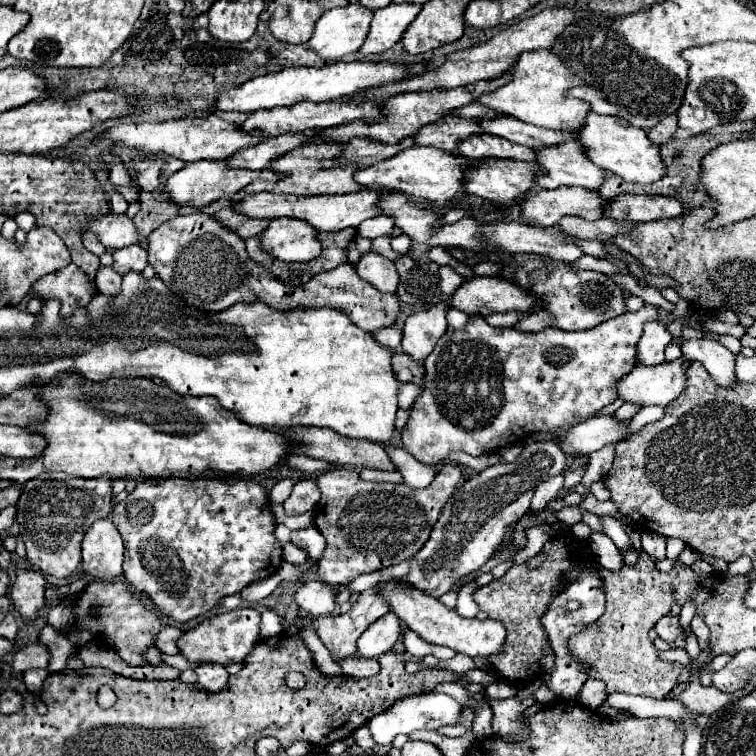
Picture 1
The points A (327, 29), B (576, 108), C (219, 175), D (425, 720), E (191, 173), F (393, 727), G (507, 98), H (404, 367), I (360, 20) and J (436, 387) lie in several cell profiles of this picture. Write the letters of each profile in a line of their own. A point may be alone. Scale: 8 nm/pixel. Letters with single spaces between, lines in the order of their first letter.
A I
B G
C E
D F
H
J

